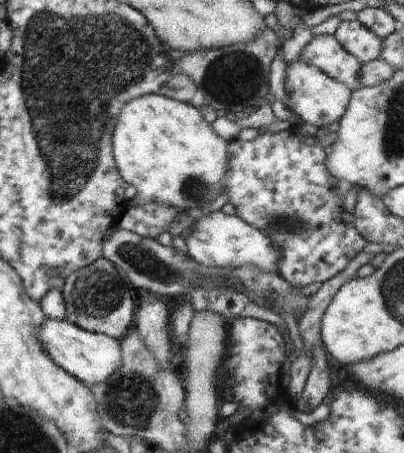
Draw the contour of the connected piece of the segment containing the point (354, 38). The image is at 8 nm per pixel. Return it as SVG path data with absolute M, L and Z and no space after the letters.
M359 20L341 22L334 36L352 56L363 64L376 60L382 52L382 39Z

